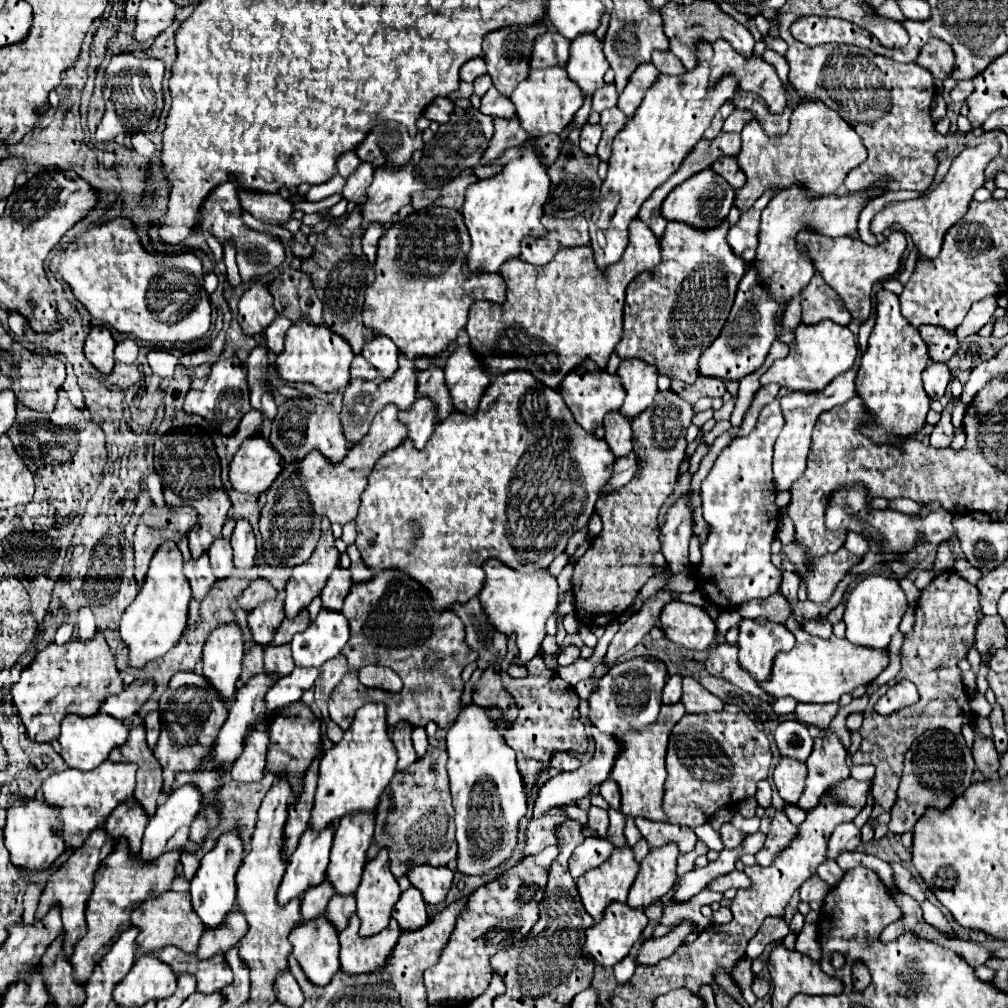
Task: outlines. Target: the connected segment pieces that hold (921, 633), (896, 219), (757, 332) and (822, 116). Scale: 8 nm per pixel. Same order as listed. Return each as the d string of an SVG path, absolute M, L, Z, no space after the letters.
M946 570L944 574L936 576L936 578L930 582L930 586L928 586L926 590L922 590L922 596L920 596L918 606L916 606L916 624L914 624L914 630L912 630L908 636L904 636L904 644L902 644L902 648L900 648L900 664L902 664L902 668L900 668L898 676L894 678L894 680L910 680L910 682L914 682L916 688L918 688L918 692L920 692L920 702L916 702L916 704L912 704L912 706L906 706L906 708L900 708L900 710L892 712L890 716L880 716L880 714L876 714L876 710L874 710L874 702L886 692L886 686L890 686L890 682L884 684L884 686L880 686L880 688L870 696L868 708L864 710L864 722L862 722L862 726L860 726L860 732L862 732L862 744L860 744L858 752L852 756L852 760L854 760L854 764L874 764L874 766L876 766L876 776L874 776L872 796L874 796L874 800L876 800L874 806L878 806L882 812L890 812L890 808L892 808L892 804L894 804L894 800L896 800L896 790L898 790L898 782L900 782L900 774L902 774L902 758L904 758L904 754L908 752L910 744L912 744L920 734L924 734L926 730L946 728L946 730L950 730L950 732L960 732L960 726L962 726L962 724L970 724L970 722L972 722L972 710L970 710L968 696L964 694L964 684L962 684L962 680L960 680L960 674L962 674L962 672L960 672L960 668L958 668L958 660L966 658L968 648L974 644L974 628L976 628L976 624L978 624L978 616L976 616L976 614L978 614L978 588L976 588L976 586L972 586L970 582L966 582L956 570Z
M998 138L982 142L982 144L974 146L974 148L964 146L964 150L954 158L954 162L952 162L948 174L944 176L944 180L930 194L926 194L924 198L886 204L874 216L874 220L870 224L870 230L874 234L880 234L880 232L884 232L884 228L898 224L904 232L908 232L912 236L916 248L920 250L920 254L924 258L936 258L938 252L940 252L942 238L944 238L946 230L966 214L966 210L968 210L968 206L970 206L970 202L974 198L974 192L984 186L984 180L986 180L984 170L986 170L986 166L998 156L998 152L1000 152Z
M754 262L748 264L744 278L738 284L738 294L732 312L720 332L720 336L702 352L698 370L704 376L716 376L726 380L740 380L742 376L754 372L764 364L764 358L776 340L776 326L780 316L786 312L786 304L780 304L768 296L768 290L760 288L760 278L756 278Z
M802 100L792 112L786 134L768 136L758 120L750 120L744 126L738 164L746 174L746 184L736 190L736 206L746 212L766 188L774 186L776 192L780 192L794 182L800 182L810 196L838 192L848 172L860 166L864 160L866 146L836 110L830 110L818 100Z

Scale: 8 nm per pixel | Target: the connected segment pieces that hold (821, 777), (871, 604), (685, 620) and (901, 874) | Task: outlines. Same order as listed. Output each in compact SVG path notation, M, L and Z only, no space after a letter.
M824 728L822 734L824 736L814 740L812 754L806 760L808 778L806 778L806 788L798 800L798 806L804 810L816 806L822 794L834 782L850 776L850 770L844 762L846 748L842 746L842 740L838 738L838 734L832 732L830 728Z
M870 574L858 580L850 592L848 606L844 612L846 622L846 640L858 646L868 648L886 648L890 644L890 638L898 632L898 624L908 610L906 594L900 588L896 578L888 578L882 574Z
M676 600L662 608L660 624L668 640L690 650L706 650L716 634L714 620L704 608Z
M890 862L890 868L894 872L894 884L896 884L896 890L904 892L904 894L910 894L914 896L918 902L924 900L924 892L920 890L918 882L912 878L912 874L902 866L902 864L896 864L896 862Z

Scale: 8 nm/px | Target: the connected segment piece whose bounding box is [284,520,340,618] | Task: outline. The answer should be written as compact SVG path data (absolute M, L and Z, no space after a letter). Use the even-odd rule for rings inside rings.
M322 520L322 538L318 540L316 550L304 564L290 568L284 604L288 618L296 616L302 608L306 608L312 602L312 598L324 588L332 568L338 564L340 552L334 546L330 526L330 520Z

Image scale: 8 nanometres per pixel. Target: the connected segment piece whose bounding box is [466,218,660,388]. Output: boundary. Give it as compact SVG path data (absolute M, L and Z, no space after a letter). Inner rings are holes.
M634 218L630 224L630 244L624 250L622 258L604 270L596 266L590 246L560 248L554 260L544 266L528 264L522 258L506 260L500 266L500 274L506 280L506 300L504 304L480 300L470 306L470 316L466 324L470 344L476 352L484 356L484 364L492 374L526 368L538 378L538 382L550 388L558 388L562 378L570 370L574 370L584 358L592 358L600 368L606 368L608 356L614 352L614 346L622 338L622 306L626 286L640 272L646 272L656 264L660 264L660 242L654 232L644 222L640 222L640 218Z

